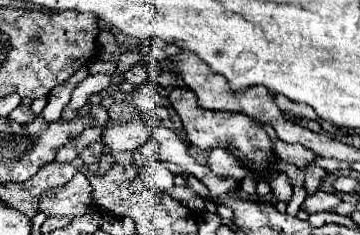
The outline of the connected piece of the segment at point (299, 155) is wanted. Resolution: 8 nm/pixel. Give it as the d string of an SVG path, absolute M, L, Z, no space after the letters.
M263 124L263 128L269 134L275 152L277 156L283 160L283 162L289 162L293 166L297 166L299 170L305 170L305 166L313 164L317 160L317 154L311 152L309 148L301 146L301 144L287 144L287 142L281 142L277 137L277 134L269 124Z

